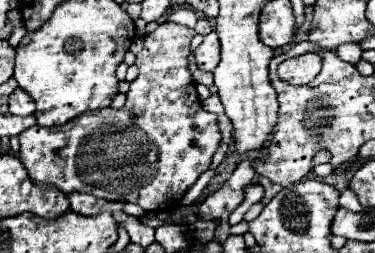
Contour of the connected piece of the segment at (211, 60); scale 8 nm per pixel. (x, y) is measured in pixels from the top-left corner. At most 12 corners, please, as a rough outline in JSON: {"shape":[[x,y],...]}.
{"shape":[[212,31],[194,49],[202,71],[214,71],[220,59],[218,35]]}

